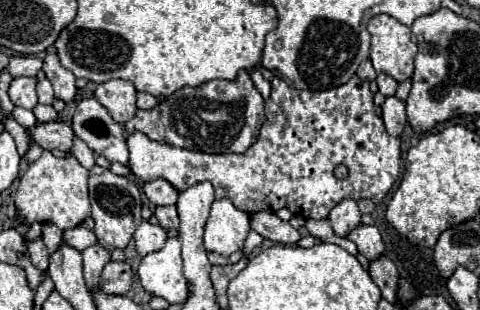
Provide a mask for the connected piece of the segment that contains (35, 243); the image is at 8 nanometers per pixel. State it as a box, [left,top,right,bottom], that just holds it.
[28,238,48,270]

